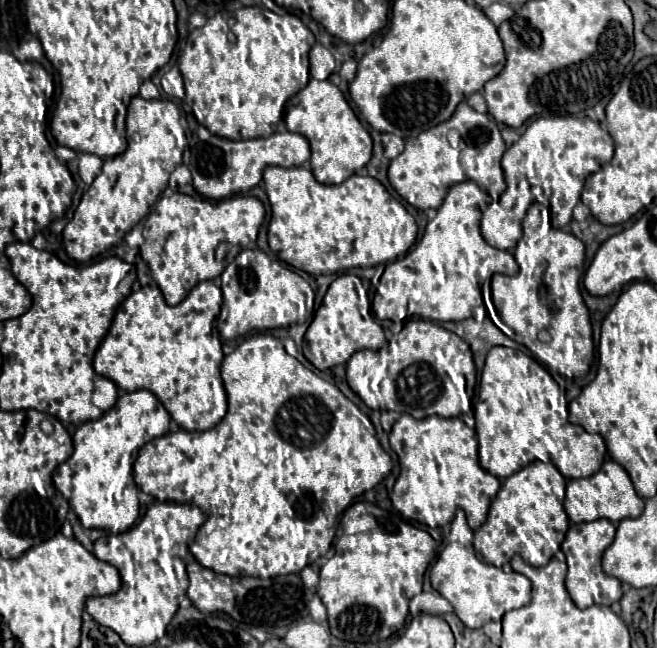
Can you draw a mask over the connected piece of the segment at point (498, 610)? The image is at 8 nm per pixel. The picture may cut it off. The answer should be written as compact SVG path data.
M457 510L451 522L449 535L445 538L444 547L431 566L431 586L451 602L455 614L467 628L481 628L489 620L499 622L501 616L509 610L521 608L531 600L531 582L517 572L503 572L491 564L481 562L473 548L474 533L463 510Z

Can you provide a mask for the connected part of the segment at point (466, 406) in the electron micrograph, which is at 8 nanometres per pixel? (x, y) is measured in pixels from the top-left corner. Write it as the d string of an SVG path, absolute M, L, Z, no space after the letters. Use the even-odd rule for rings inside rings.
M407 320L403 330L394 335L386 347L378 351L359 350L347 362L347 384L371 410L407 412L413 418L437 416L453 418L472 410L467 390L476 390L477 372L469 344L457 334L447 332L441 325L429 320Z

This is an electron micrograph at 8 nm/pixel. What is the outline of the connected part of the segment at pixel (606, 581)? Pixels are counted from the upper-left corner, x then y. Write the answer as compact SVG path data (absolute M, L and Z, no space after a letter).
M595 520L595 522L583 522L583 524L571 524L567 530L567 536L561 544L561 550L565 554L569 572L565 578L567 592L571 594L573 602L579 608L589 608L593 604L611 604L621 598L621 582L613 576L607 576L601 570L601 556L605 548L615 538L615 524L609 520Z

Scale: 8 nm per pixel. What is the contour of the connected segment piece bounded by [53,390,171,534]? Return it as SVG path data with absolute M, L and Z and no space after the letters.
M137 390L131 394L123 394L117 400L117 404L111 410L107 410L101 418L85 422L77 428L77 432L73 434L75 450L71 458L55 470L53 484L65 496L65 500L69 502L69 506L73 508L73 512L77 514L77 518L85 528L101 528L111 534L119 534L135 524L135 520L139 518L139 500L137 500L139 490L137 484L133 482L133 462L143 444L169 432L169 422L171 418L163 408L163 404L155 398L155 394L151 394L149 390Z

